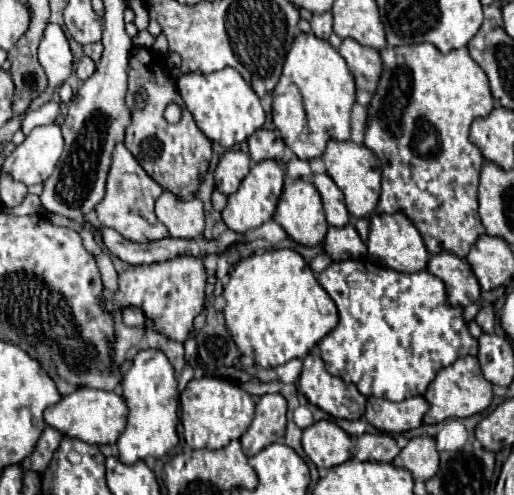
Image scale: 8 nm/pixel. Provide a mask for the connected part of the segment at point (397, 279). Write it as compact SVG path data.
M341 260L329 264L317 280L335 300L339 310L337 328L319 342L321 358L329 374L355 384L363 396L379 396L393 402L421 396L441 368L451 366L451 362L461 356L477 354L479 346L463 320L463 308L447 304L445 284L427 270L403 274L381 268L369 260Z

